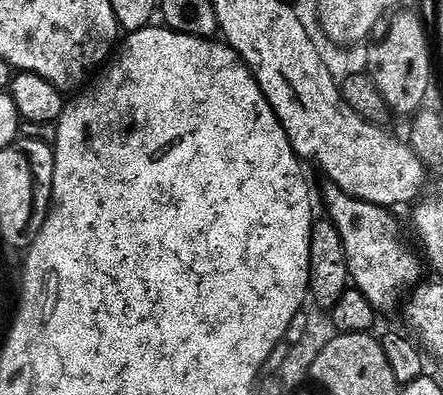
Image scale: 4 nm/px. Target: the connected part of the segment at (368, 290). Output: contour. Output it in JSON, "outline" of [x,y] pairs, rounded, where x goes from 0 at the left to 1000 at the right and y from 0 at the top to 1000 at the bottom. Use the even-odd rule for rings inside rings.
{"outline":[[[740,466],[736,476],[729,489],[729,509],[738,516],[736,547],[767,590],[799,729],[810,734],[851,787],[887,780],[957,709],[957,653],[939,638],[926,608],[919,613],[910,603],[880,527],[824,514],[752,466]]]}

